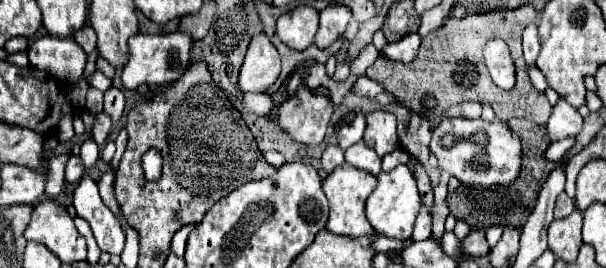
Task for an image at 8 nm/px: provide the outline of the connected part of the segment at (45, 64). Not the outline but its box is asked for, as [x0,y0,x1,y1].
[26,35,86,83]

